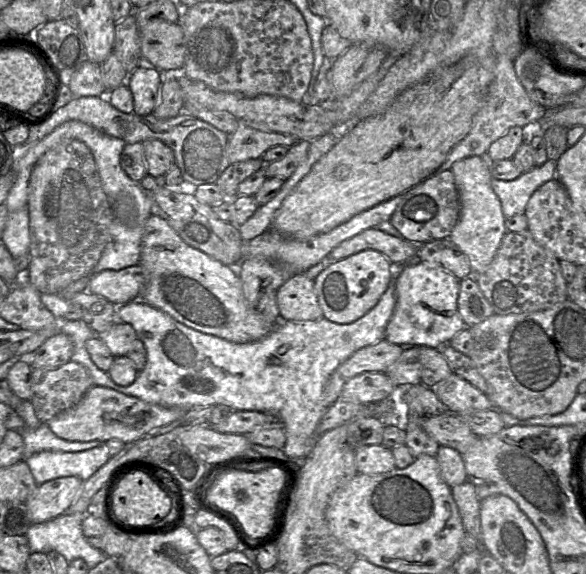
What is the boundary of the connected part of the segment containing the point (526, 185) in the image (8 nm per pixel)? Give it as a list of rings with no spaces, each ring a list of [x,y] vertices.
[[[548,160],[541,166],[535,166],[512,181],[492,179],[491,186],[498,196],[506,219],[525,212],[533,193],[544,183],[556,178],[557,161]]]

